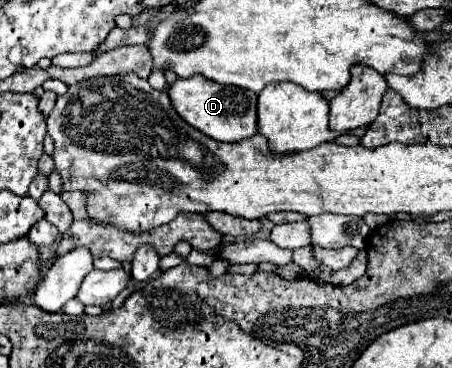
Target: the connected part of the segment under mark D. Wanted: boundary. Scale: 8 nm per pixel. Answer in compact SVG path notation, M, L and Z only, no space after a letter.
M195 75L189 79L177 79L167 93L171 97L175 111L191 127L199 129L215 141L237 143L257 133L257 95L253 91L231 85L217 85L201 75Z

